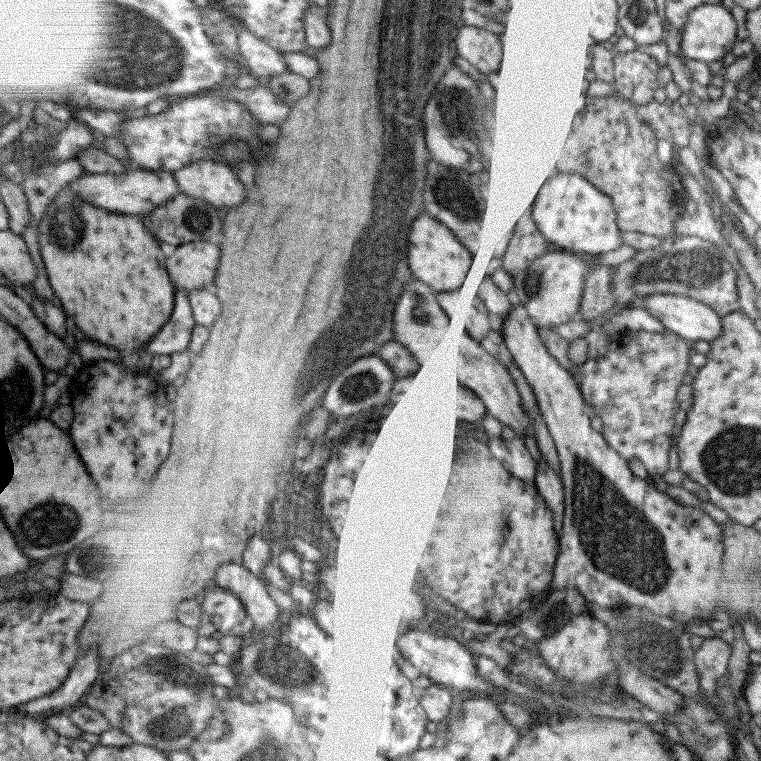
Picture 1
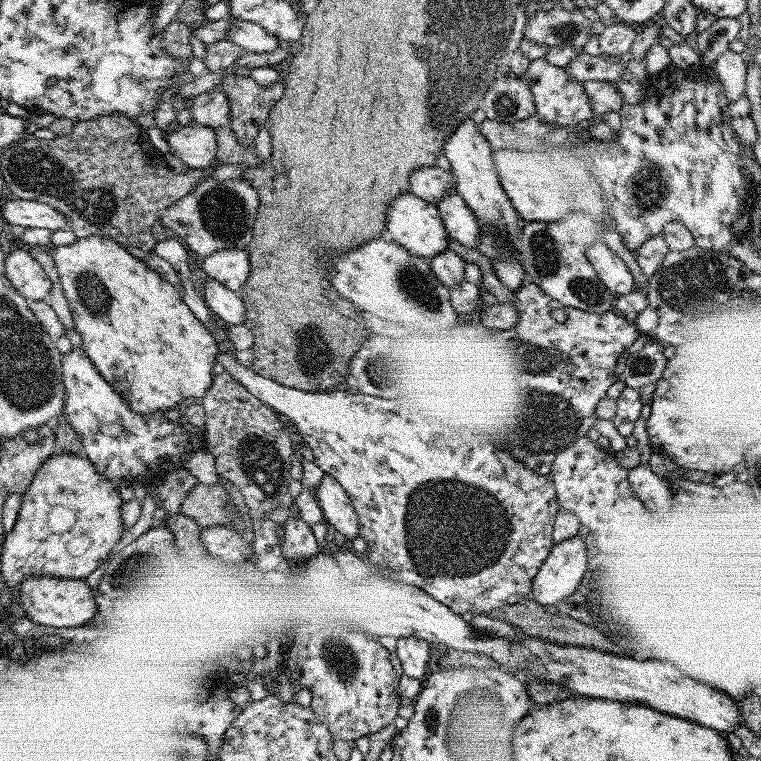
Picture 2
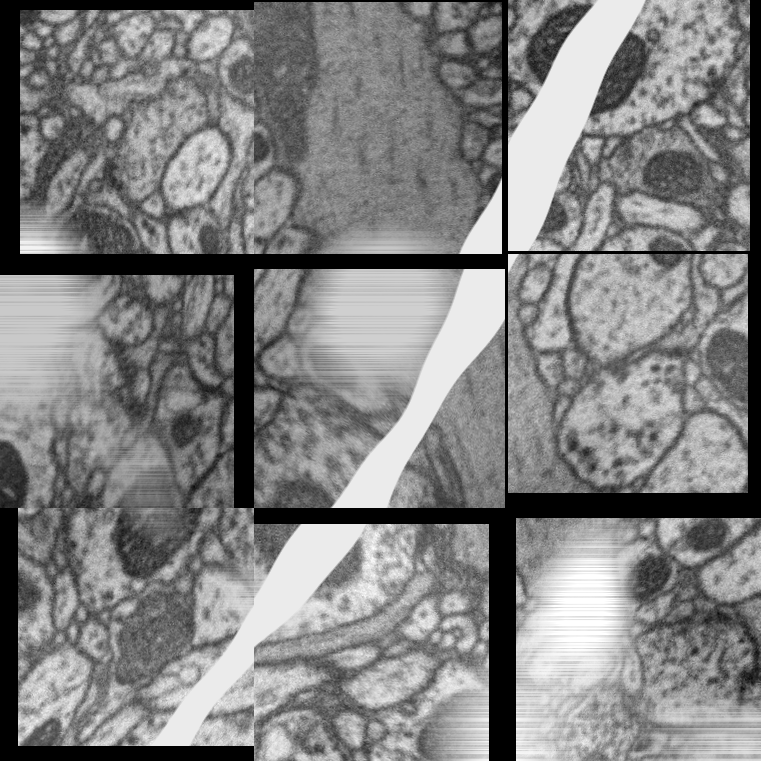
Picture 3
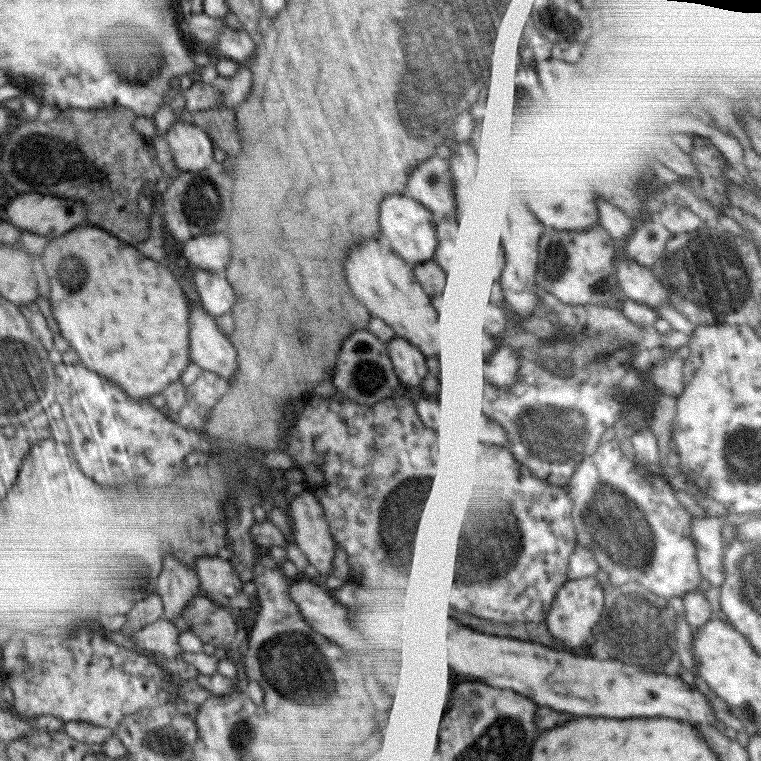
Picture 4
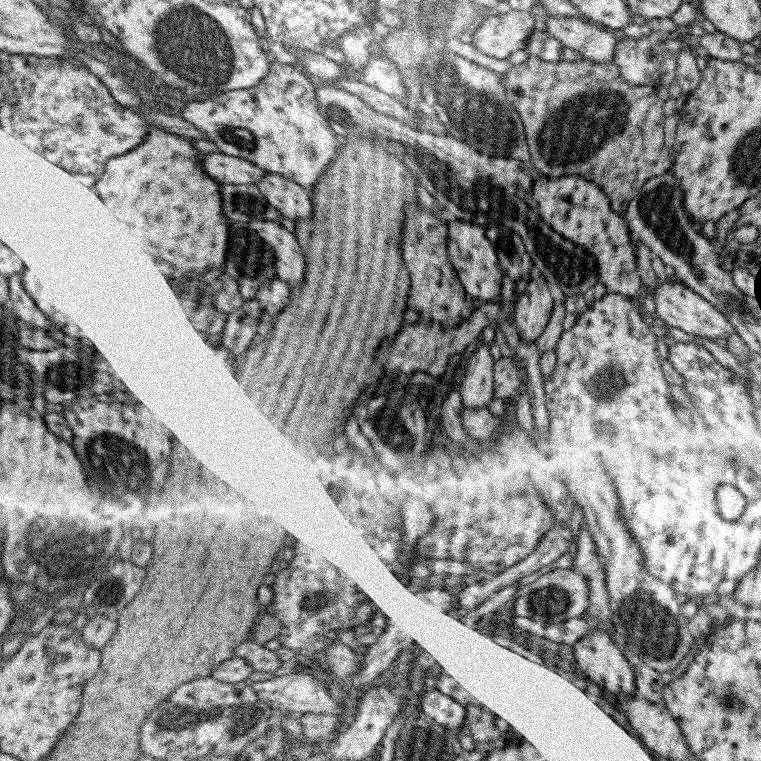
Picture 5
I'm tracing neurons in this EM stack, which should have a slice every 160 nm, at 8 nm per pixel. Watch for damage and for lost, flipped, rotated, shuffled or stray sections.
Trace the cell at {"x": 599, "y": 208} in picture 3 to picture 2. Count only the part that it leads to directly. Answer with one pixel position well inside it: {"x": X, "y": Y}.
{"x": 436, "y": 510}

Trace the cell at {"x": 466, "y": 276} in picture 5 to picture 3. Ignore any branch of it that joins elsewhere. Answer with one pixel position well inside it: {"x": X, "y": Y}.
{"x": 268, "y": 206}

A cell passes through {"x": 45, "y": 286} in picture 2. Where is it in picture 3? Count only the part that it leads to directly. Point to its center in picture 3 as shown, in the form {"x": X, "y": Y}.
{"x": 728, "y": 258}

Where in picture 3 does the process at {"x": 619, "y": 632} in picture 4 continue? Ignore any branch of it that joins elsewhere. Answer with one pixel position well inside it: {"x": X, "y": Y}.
{"x": 144, "y": 634}

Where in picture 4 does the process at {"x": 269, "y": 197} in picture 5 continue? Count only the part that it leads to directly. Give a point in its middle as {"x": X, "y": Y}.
{"x": 192, "y": 150}

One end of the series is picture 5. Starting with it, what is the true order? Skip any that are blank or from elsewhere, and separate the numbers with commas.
5, 1, 3, 4, 2

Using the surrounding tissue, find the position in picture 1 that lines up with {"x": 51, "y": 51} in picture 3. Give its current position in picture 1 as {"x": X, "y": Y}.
{"x": 709, "y": 82}

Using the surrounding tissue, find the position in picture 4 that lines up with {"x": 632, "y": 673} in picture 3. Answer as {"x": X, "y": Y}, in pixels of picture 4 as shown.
{"x": 127, "y": 656}

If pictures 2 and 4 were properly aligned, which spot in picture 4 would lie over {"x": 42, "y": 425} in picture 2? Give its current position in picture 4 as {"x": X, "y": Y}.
{"x": 26, "y": 424}

